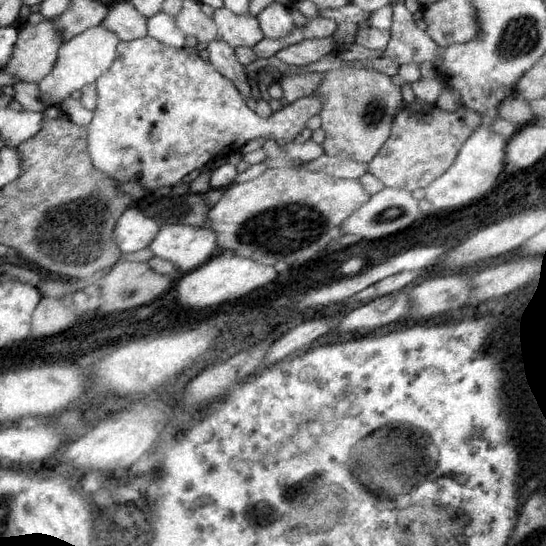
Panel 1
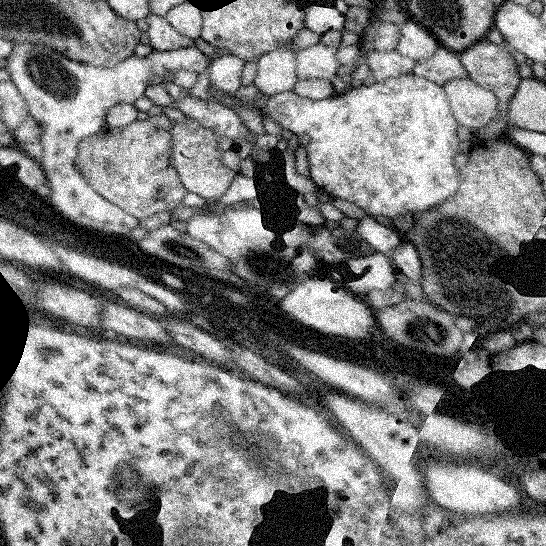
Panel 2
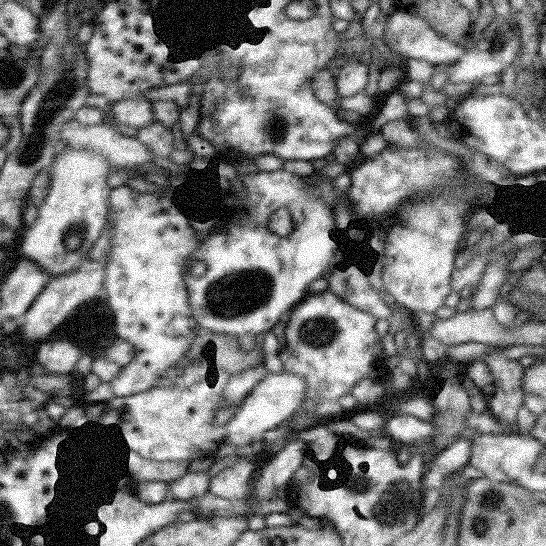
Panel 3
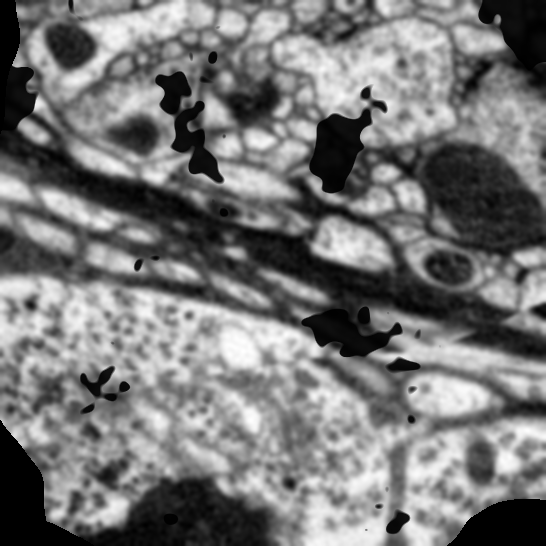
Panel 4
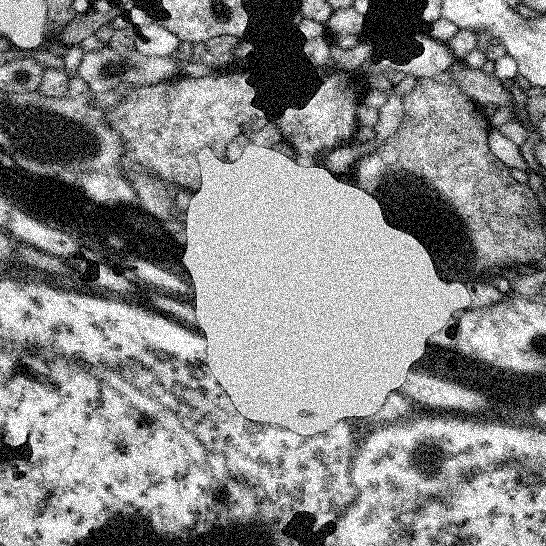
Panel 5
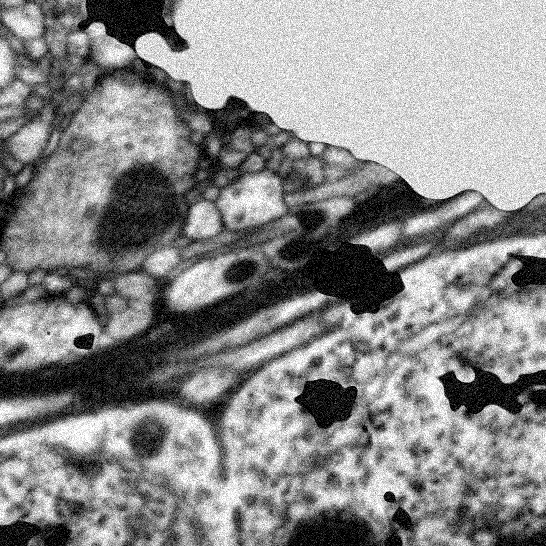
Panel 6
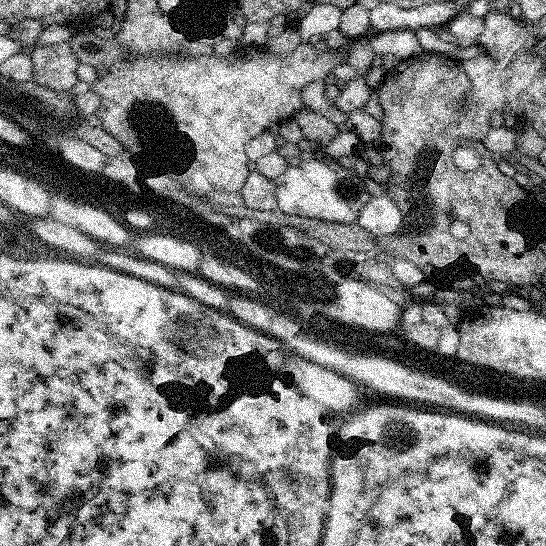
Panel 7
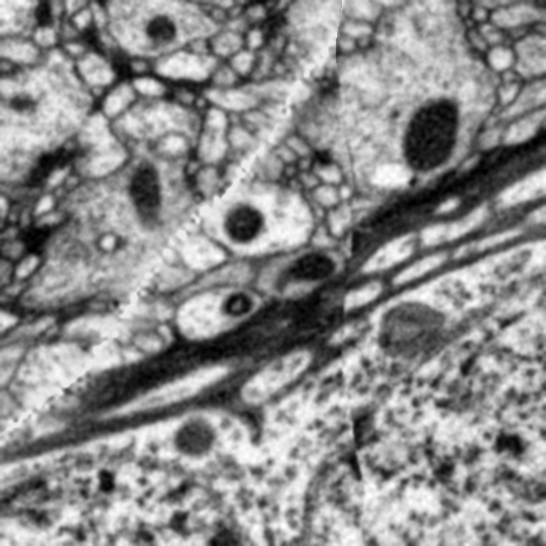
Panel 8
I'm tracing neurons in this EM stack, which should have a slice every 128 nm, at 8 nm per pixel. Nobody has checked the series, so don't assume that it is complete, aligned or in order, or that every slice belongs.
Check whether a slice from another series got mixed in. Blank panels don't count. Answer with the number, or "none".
3

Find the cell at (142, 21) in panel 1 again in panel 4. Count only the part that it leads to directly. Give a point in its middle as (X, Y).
(469, 11)

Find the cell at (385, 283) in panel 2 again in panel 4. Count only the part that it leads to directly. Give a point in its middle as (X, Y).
(375, 202)

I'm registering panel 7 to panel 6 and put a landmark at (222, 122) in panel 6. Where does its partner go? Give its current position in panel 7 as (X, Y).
(343, 116)

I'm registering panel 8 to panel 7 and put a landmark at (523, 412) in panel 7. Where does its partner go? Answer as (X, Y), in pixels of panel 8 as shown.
(59, 430)

